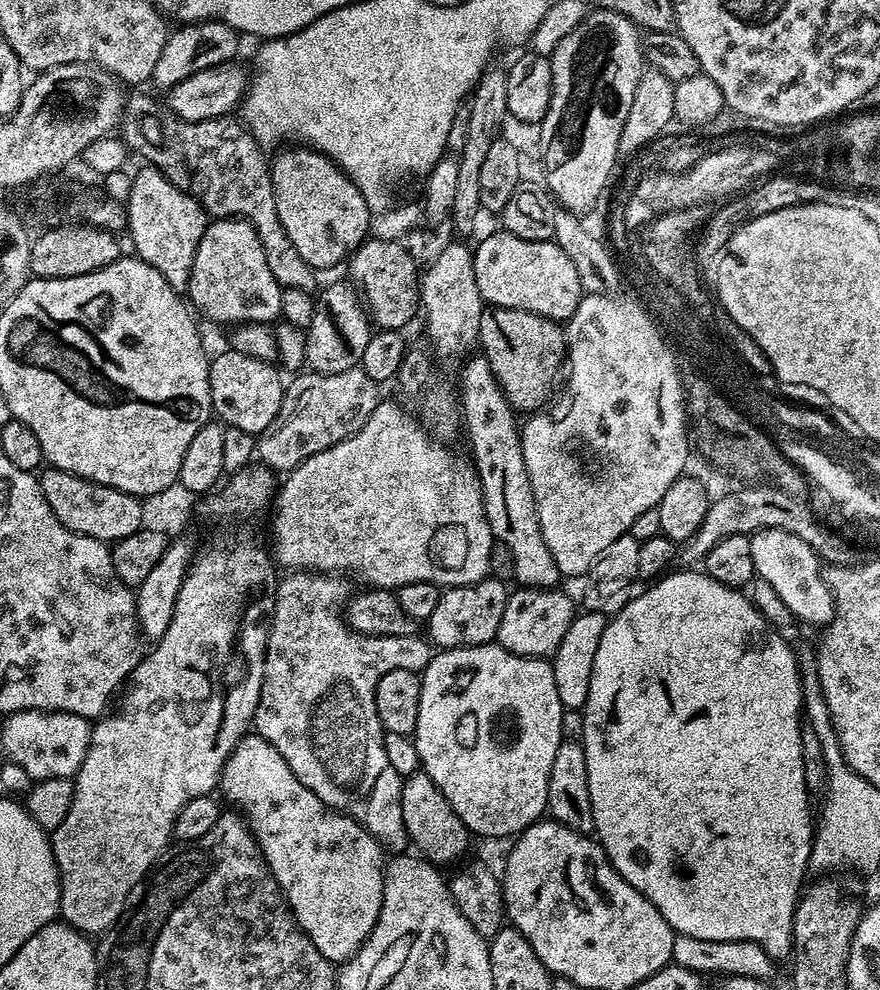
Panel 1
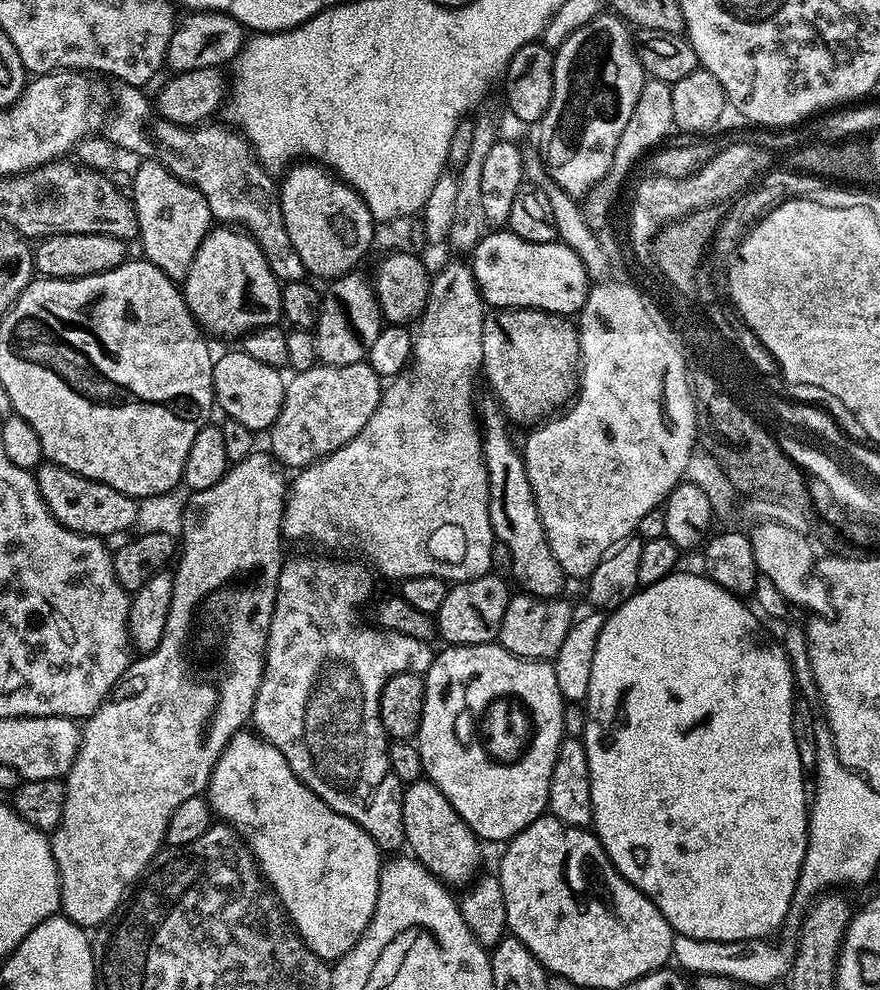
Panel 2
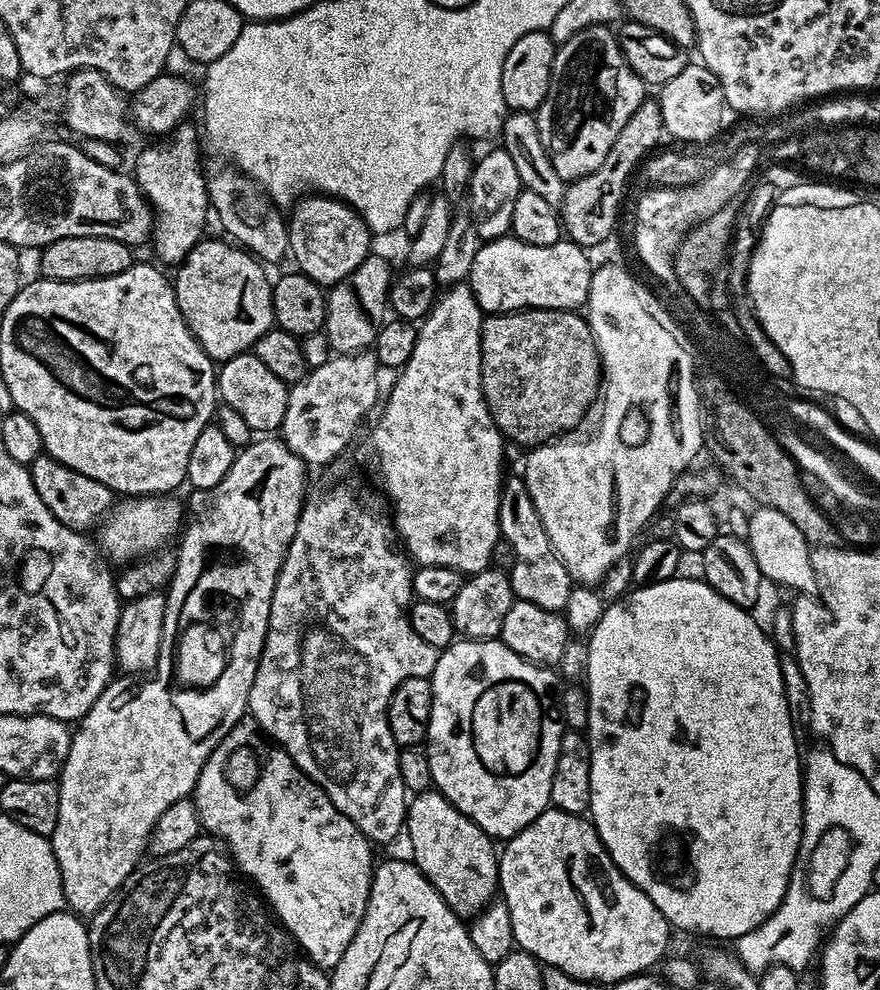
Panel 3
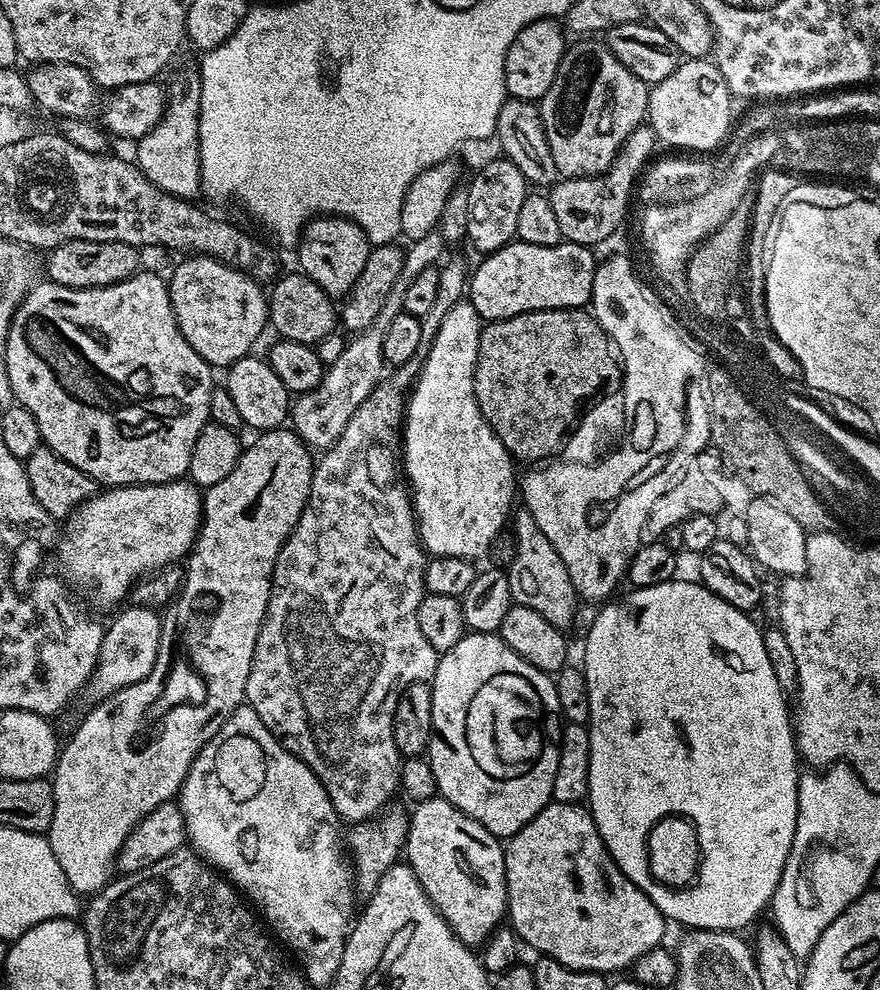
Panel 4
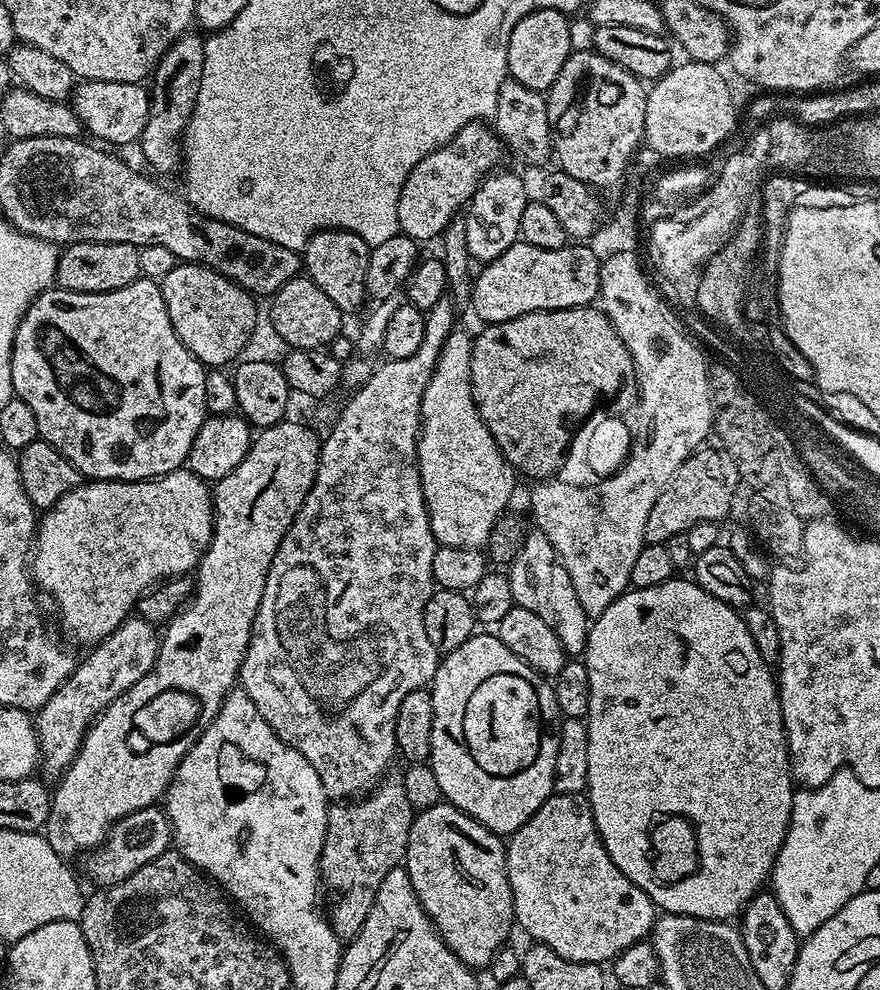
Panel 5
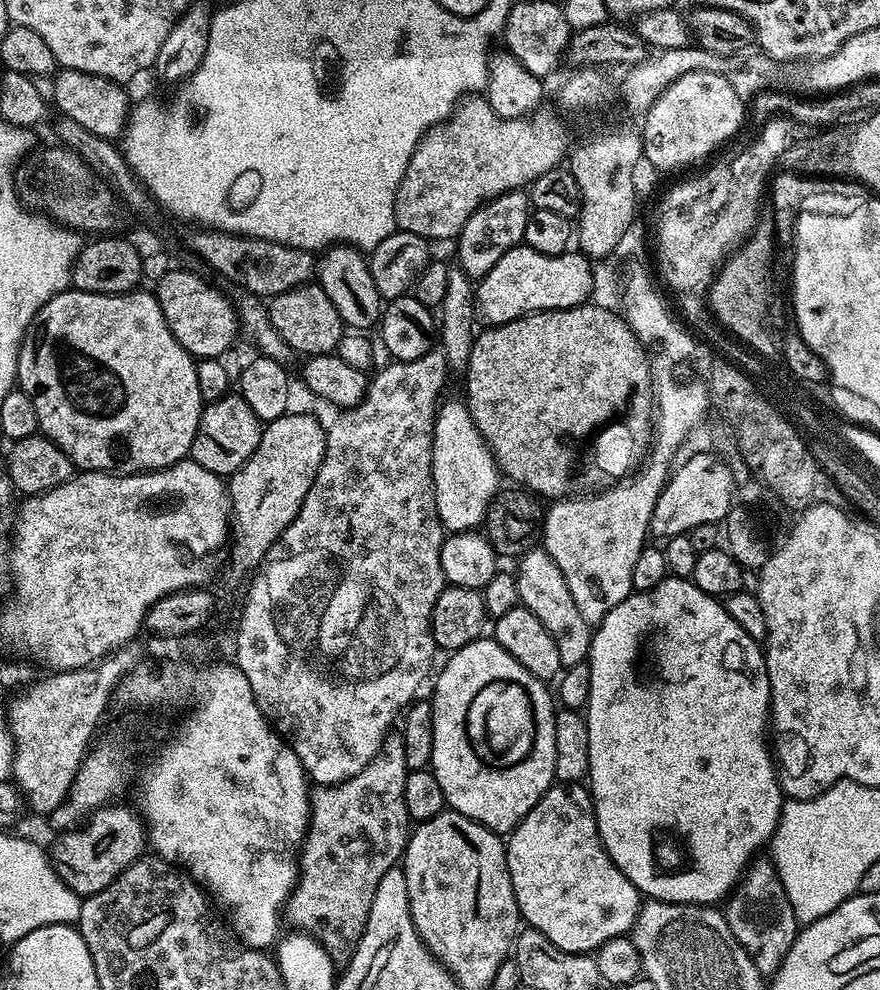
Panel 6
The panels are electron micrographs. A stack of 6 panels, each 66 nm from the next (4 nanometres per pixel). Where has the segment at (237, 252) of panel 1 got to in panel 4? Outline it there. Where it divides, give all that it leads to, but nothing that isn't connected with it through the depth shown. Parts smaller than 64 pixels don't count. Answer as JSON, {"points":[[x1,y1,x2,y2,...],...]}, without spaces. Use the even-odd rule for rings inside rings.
{"points":[[189,255,167,277,170,306,178,322,178,330,190,346,213,369,227,369,249,355,256,339,269,327,268,296,261,281,252,280,244,272,223,264,212,256]]}

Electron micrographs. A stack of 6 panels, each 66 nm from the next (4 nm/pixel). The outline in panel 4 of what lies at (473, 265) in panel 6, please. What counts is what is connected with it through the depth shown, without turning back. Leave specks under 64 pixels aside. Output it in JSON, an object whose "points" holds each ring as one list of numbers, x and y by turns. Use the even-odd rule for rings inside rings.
{"points":[[507,158,492,160,484,164,476,172,468,190,468,235,467,243,473,244,480,254,497,252,499,248,516,240,518,230,518,214,522,210,522,202,530,195,530,183,518,170,518,166]]}

